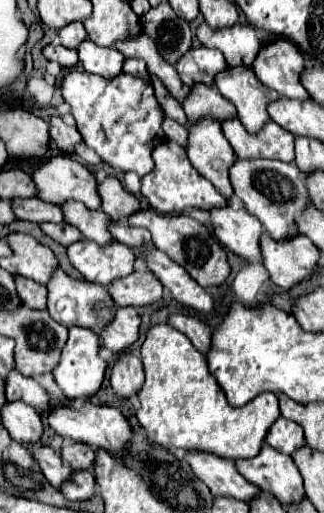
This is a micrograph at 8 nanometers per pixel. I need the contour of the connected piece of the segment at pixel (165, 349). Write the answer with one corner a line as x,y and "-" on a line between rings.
157,325
151,327
147,333
147,339
141,347
141,360
145,369
145,383
139,391
139,401
141,407
137,409
137,419
145,427
147,437
163,447
163,449
183,449
183,451
205,451
213,453
223,459
251,459
255,457
269,433
269,427
273,421
281,417
279,413
279,403
275,393
261,393
253,401
249,401
245,407
231,407
225,399
223,389
219,387
217,379
209,373
207,357
201,355
193,343
177,329
167,327
167,325

